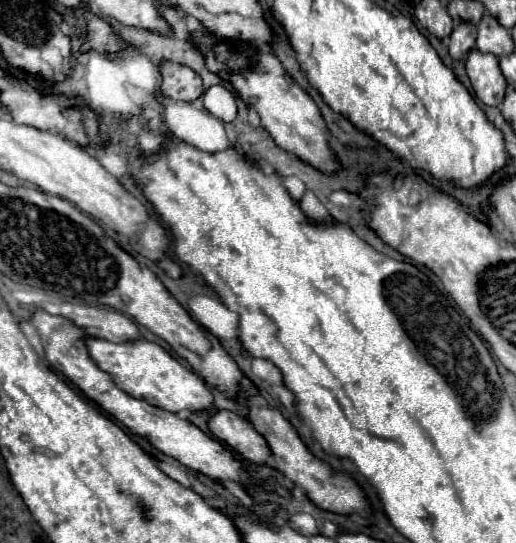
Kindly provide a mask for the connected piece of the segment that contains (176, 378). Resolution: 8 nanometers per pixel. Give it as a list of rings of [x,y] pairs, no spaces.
[[[89,338],[87,346],[97,366],[107,374],[111,374],[113,382],[133,398],[147,400],[149,404],[163,408],[167,412],[181,412],[181,410],[199,412],[209,410],[213,406],[213,392],[207,388],[207,384],[195,372],[181,366],[159,344],[147,342],[143,338],[125,344],[113,344],[103,338]]]

